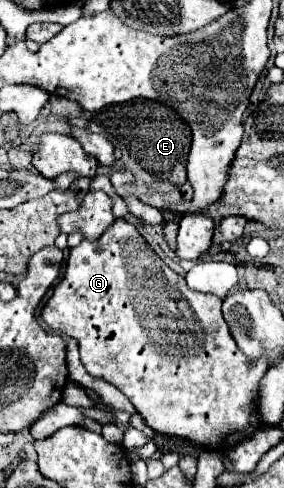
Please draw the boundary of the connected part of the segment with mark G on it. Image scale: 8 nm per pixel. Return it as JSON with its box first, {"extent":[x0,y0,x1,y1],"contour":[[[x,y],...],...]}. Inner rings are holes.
{"extent":[41,219,267,451],"contour":[[[115,219],[97,241],[81,241],[71,249],[65,277],[41,309],[41,319],[51,329],[73,337],[79,343],[81,361],[87,373],[115,385],[157,433],[177,435],[217,451],[235,445],[251,435],[261,423],[257,413],[257,391],[259,381],[267,373],[267,363],[265,359],[251,361],[233,343],[221,315],[219,297],[189,289],[183,281],[185,277],[177,275],[169,265],[165,265],[169,283],[161,283],[157,271],[149,271],[149,267],[129,267],[129,255],[147,255],[151,251],[151,245],[139,235],[133,223]],[[173,287],[181,287],[185,303],[181,303],[181,295],[173,295]]]}

